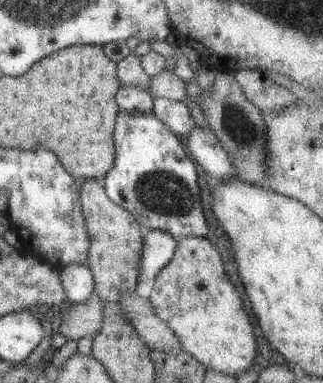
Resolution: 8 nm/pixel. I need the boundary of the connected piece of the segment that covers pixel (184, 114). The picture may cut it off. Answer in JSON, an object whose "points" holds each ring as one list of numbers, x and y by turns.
{"points":[[166,97,153,98,151,113,177,138,181,135,187,136,196,127,187,105,183,102,166,99]]}

